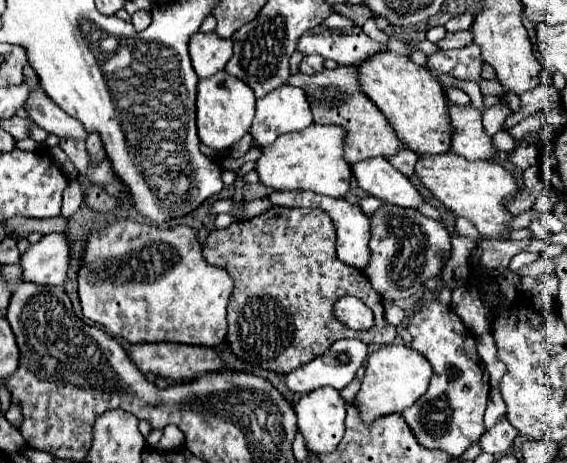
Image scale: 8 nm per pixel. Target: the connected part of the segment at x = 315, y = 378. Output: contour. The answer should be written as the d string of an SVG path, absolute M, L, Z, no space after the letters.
M336 340L322 356L318 356L312 362L286 374L286 386L288 386L288 390L298 392L298 394L308 394L322 386L332 386L336 390L342 390L344 386L348 386L352 382L356 370L364 364L366 356L368 356L368 346L362 340Z

